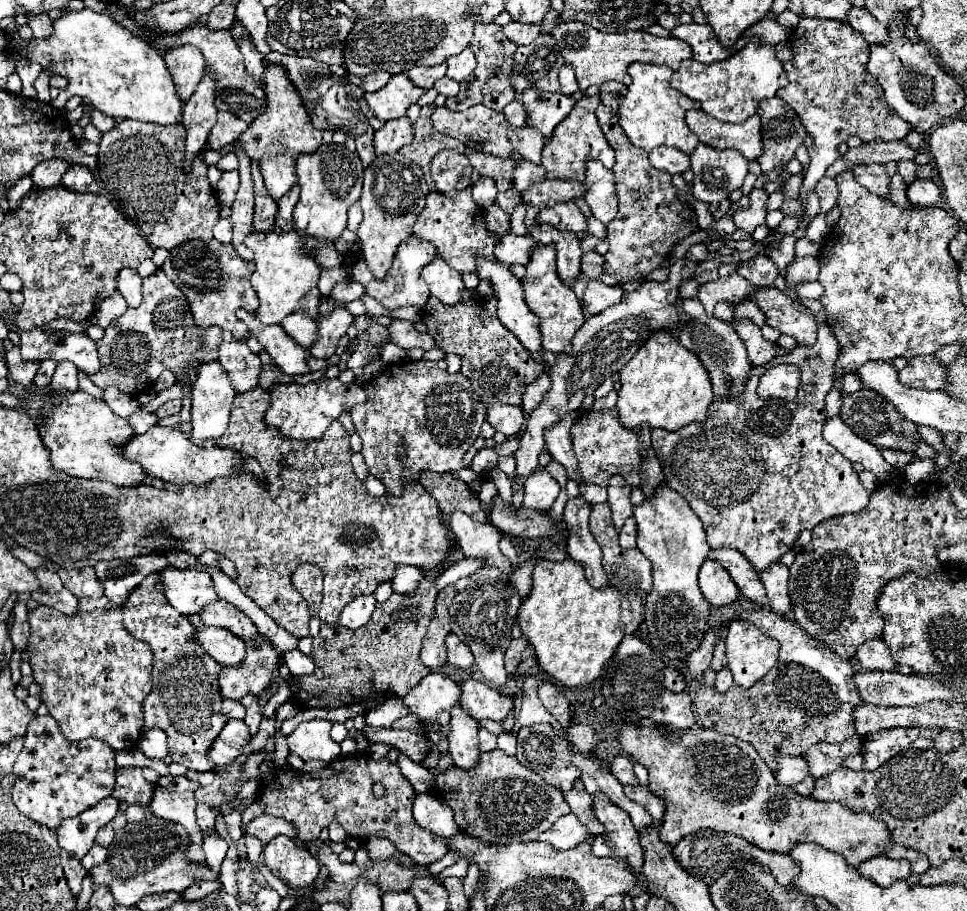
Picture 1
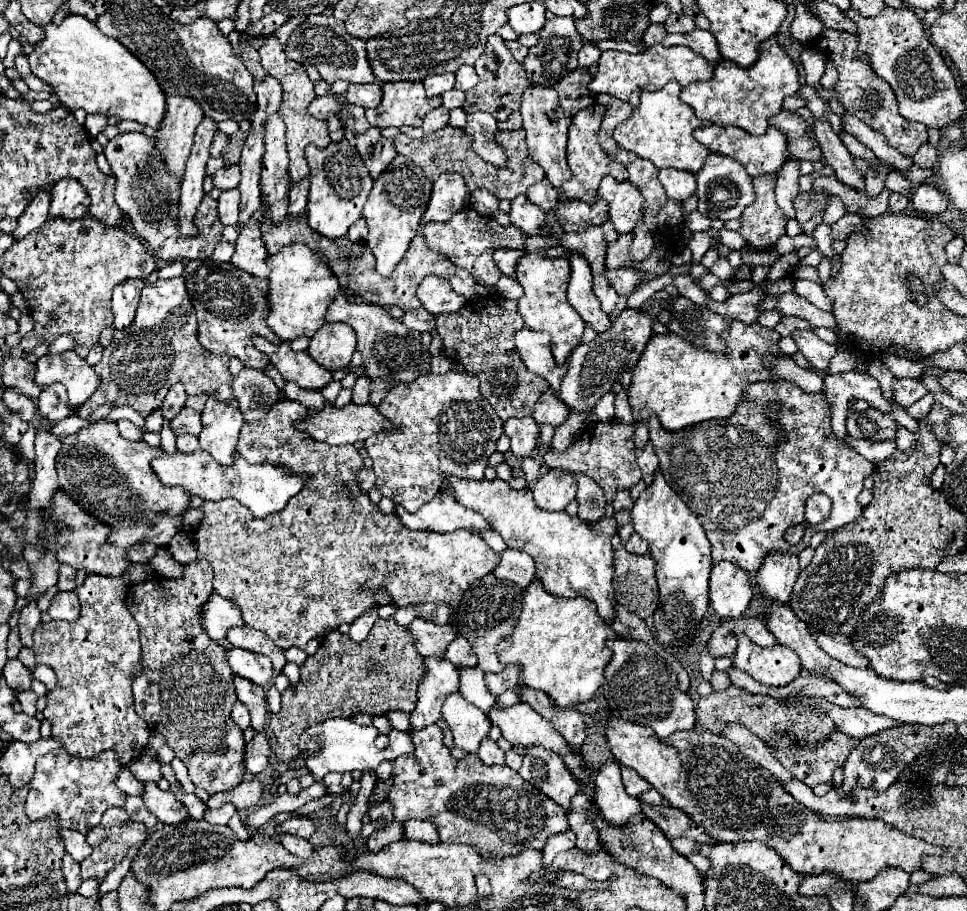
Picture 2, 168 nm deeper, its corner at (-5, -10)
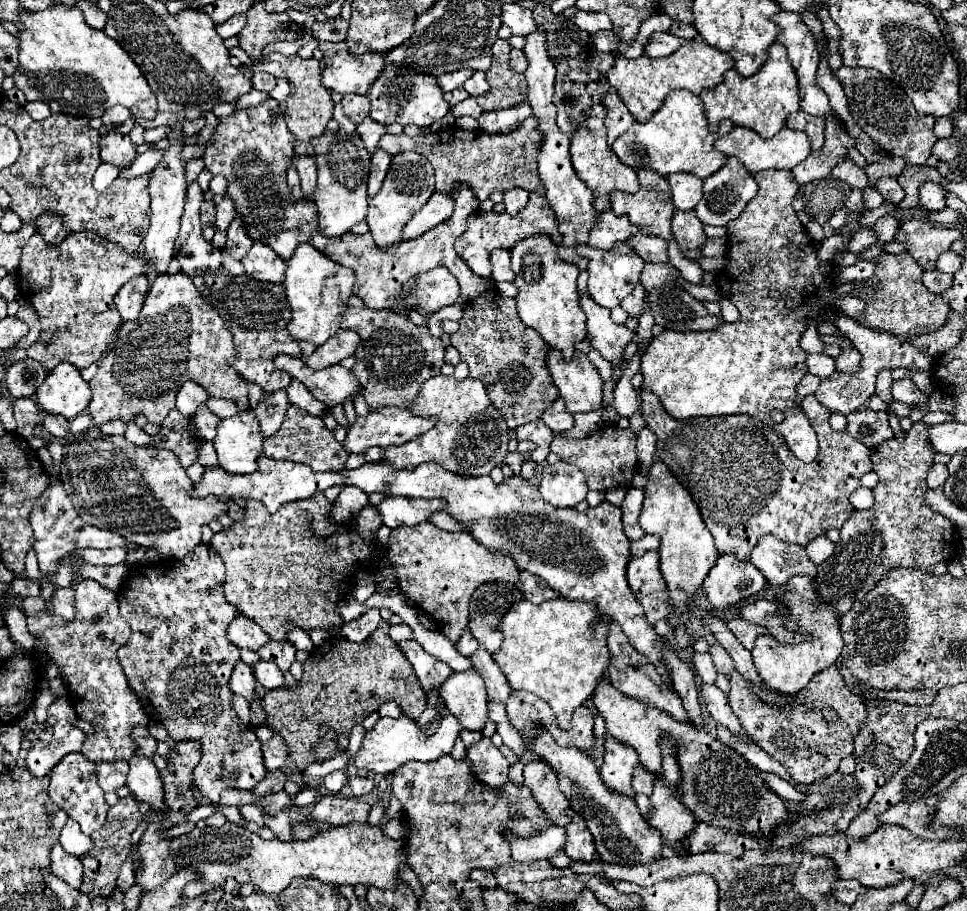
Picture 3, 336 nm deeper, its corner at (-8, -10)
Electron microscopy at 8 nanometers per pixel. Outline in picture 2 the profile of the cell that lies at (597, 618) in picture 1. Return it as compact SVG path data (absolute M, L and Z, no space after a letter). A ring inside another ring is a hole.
M534 580L526 588L524 600L522 600L522 612L514 632L498 644L496 654L504 666L514 664L520 668L520 676L518 676L520 684L526 684L528 688L548 694L554 706L568 708L572 704L588 702L594 696L594 692L604 684L604 666L612 658L612 650L604 644L608 638L616 638L616 632L600 618L596 604L592 604L592 600L584 596L556 598L544 592L540 580Z

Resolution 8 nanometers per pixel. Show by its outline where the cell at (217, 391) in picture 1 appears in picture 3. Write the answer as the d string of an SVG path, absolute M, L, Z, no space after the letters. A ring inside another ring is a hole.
M251 410L239 412L239 416L221 418L213 440L219 466L231 474L255 472L255 460L261 456L261 440L263 434Z

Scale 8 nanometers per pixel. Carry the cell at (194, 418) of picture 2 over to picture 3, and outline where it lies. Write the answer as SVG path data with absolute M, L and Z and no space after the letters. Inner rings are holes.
M199 406L191 420L195 420L195 428L197 428L199 436L203 436L203 440L215 438L215 426L217 426L219 418L215 414L211 414L205 406Z

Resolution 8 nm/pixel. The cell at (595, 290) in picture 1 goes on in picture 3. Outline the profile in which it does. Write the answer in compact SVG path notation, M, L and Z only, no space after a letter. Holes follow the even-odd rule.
M617 244L615 248L603 252L599 248L591 248L591 246L575 246L575 252L579 256L583 256L587 260L587 270L589 270L589 282L587 282L587 290L591 294L591 298L603 306L603 308L615 308L619 306L619 302L631 294L631 290L637 286L639 282L639 274L643 270L643 260L633 252L633 248L629 248L627 244Z

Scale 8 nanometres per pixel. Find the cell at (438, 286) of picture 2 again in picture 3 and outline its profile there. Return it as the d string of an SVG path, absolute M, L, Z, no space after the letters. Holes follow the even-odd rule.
M433 268L417 276L413 292L413 310L421 316L431 316L443 306L455 304L459 298L459 284L447 268Z

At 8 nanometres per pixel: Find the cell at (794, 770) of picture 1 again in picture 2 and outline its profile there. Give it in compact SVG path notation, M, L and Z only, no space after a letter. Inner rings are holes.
M728 724L726 728L722 728L720 734L724 738L728 738L730 742L734 742L740 748L742 754L746 754L748 758L756 760L760 766L770 770L776 780L780 780L780 782L792 780L792 774L768 752L766 744L756 734L752 734L746 726L742 726L742 724Z

